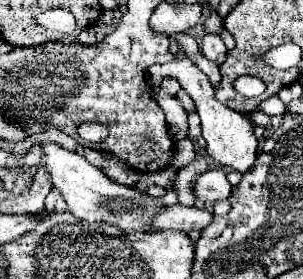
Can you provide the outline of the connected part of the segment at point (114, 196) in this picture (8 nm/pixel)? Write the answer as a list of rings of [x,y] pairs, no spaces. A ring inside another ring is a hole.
[[[57,144],[43,146],[43,164],[53,176],[53,186],[61,190],[69,210],[85,222],[107,222],[119,226],[123,232],[147,232],[153,224],[153,218],[163,212],[163,204],[157,198],[137,192],[133,186],[119,184],[109,180],[97,166],[89,164],[81,154],[73,154]]]

